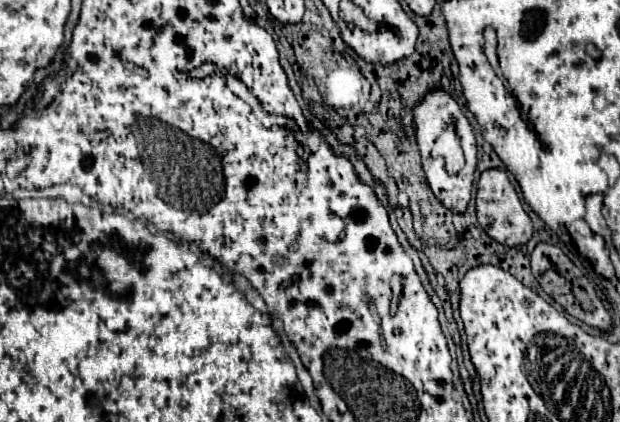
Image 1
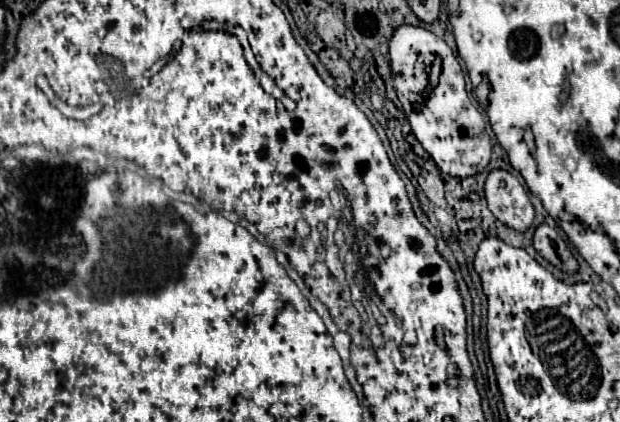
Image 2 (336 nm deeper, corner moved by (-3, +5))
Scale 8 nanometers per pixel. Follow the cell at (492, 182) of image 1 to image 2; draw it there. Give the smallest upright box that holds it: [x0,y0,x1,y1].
[485,169,535,231]

